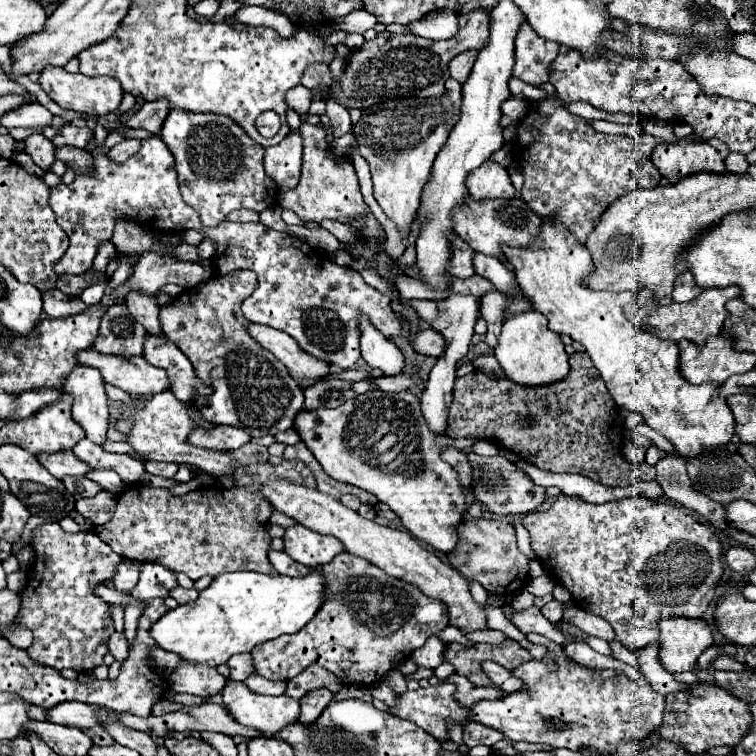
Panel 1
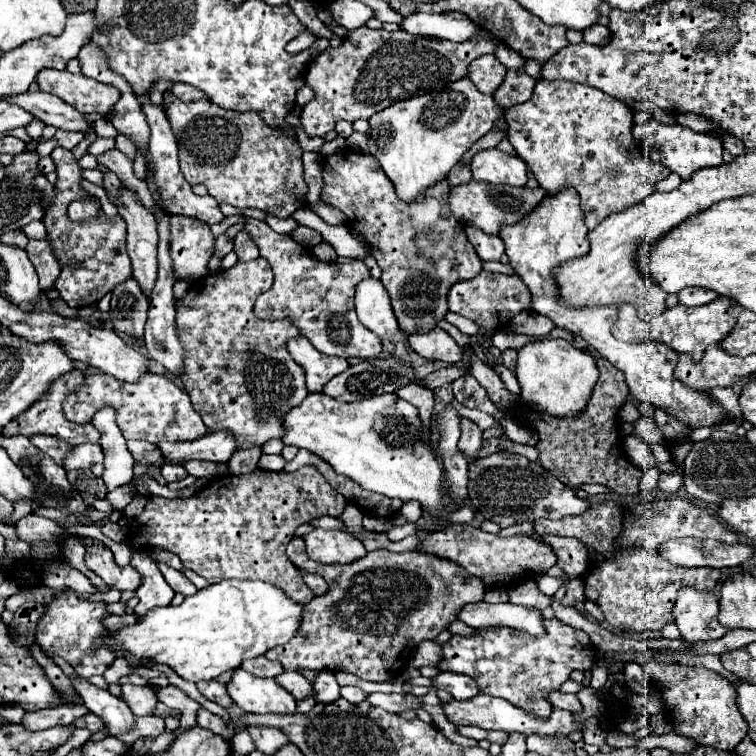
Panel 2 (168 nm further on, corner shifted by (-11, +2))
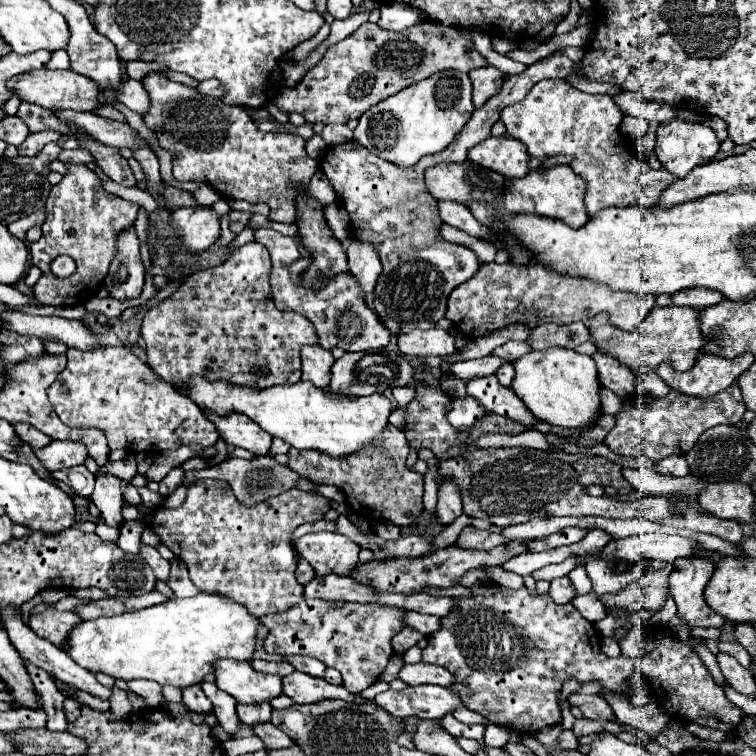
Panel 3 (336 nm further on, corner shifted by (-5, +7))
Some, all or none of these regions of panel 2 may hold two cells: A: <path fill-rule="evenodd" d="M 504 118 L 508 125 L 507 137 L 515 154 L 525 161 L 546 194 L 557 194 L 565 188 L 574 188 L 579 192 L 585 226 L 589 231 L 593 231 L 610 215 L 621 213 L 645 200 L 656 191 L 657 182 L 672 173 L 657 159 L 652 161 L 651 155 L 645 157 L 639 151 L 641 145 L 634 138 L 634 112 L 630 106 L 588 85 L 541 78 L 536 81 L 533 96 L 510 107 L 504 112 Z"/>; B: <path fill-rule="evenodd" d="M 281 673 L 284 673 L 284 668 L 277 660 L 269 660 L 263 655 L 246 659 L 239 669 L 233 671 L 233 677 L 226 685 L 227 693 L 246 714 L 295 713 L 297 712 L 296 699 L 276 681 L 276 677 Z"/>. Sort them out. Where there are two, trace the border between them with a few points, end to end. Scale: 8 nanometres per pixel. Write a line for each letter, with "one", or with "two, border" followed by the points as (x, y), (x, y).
A: one
B: two, border (240, 668), (242, 667), (260, 677), (275, 678)

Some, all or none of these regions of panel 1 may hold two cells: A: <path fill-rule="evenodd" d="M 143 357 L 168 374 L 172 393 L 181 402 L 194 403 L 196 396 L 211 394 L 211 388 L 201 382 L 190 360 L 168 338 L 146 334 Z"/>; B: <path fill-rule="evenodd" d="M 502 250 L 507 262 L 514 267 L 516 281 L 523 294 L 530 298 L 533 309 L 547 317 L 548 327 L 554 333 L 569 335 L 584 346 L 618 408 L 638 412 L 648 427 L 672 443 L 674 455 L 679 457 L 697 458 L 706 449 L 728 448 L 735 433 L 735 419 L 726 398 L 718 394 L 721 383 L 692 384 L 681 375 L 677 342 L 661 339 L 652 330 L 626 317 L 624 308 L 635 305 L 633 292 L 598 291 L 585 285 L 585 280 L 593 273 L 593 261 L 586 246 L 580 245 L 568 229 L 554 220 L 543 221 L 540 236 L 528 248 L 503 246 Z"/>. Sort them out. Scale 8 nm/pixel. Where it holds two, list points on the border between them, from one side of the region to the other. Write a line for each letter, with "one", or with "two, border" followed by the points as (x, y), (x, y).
A: one
B: one

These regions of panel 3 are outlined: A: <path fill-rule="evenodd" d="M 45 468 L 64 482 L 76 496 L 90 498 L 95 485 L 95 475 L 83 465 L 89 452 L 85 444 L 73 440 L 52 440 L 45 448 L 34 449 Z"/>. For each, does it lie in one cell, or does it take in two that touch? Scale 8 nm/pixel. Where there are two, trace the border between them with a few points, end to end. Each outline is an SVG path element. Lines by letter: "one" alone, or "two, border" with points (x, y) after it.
A: two, border (82, 465), (77, 464), (63, 467), (56, 469), (52, 473)

